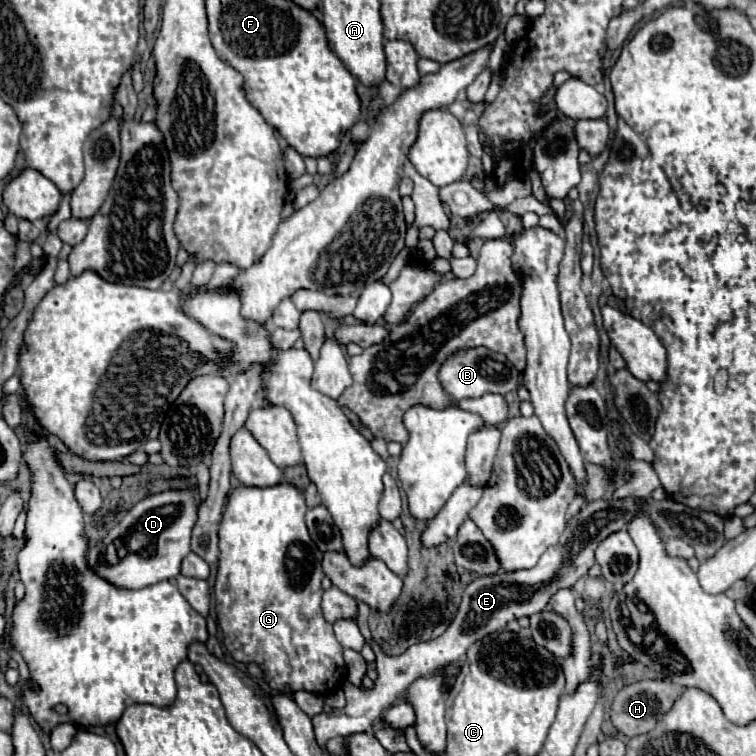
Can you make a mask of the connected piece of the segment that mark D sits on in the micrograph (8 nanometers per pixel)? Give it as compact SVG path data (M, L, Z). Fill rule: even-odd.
M169 490L147 496L107 532L103 544L87 552L87 564L103 580L117 584L117 588L139 590L159 580L171 580L179 574L181 560L191 552L189 540L195 520L197 504L191 490Z

